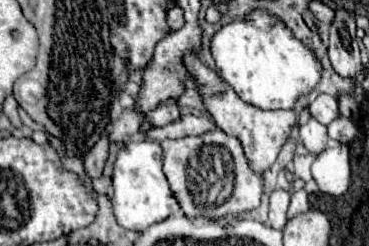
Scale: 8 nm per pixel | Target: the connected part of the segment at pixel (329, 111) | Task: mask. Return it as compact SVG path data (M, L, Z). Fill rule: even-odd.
M318 95L318 97L308 105L308 111L310 111L310 115L312 115L316 121L328 125L328 123L332 123L332 121L338 117L338 101L336 101L336 97L332 97L332 95Z

